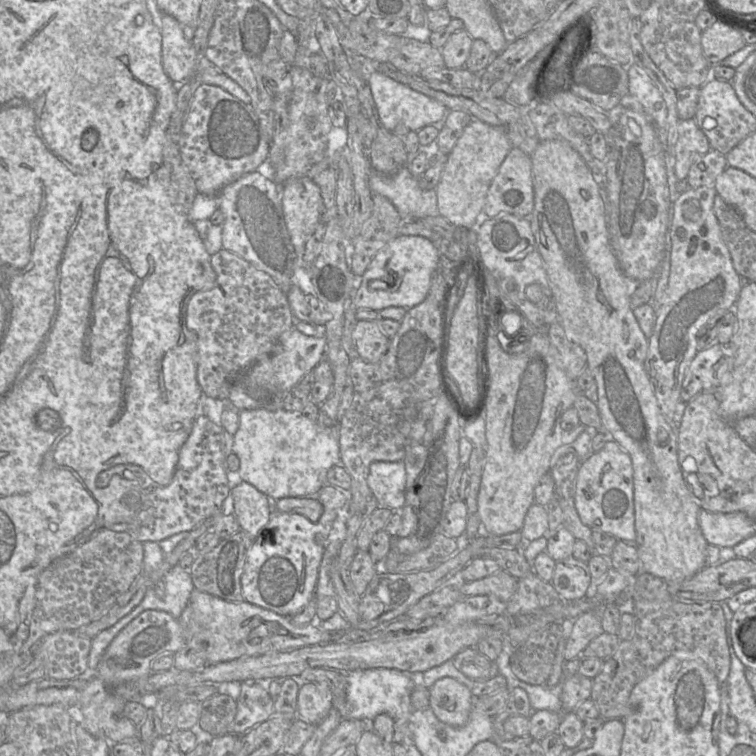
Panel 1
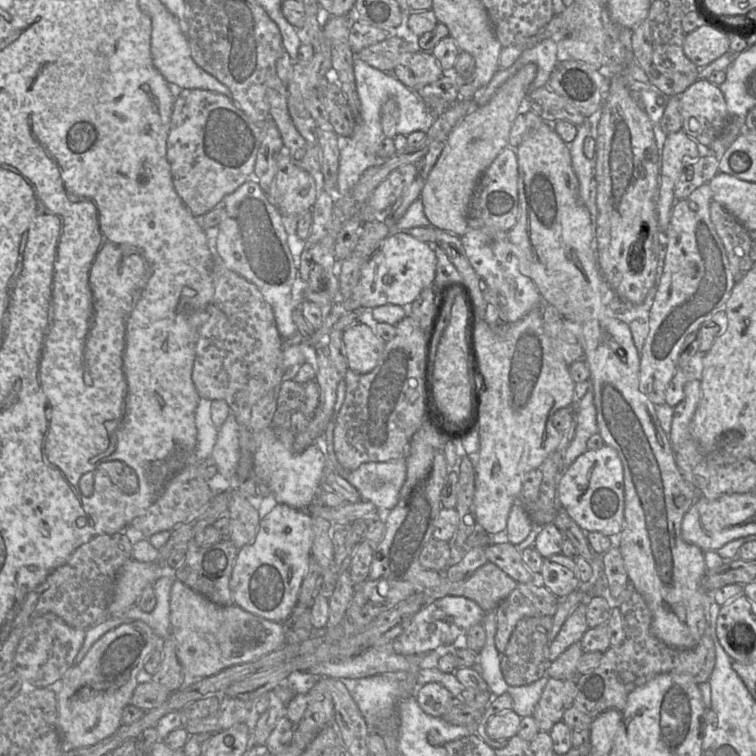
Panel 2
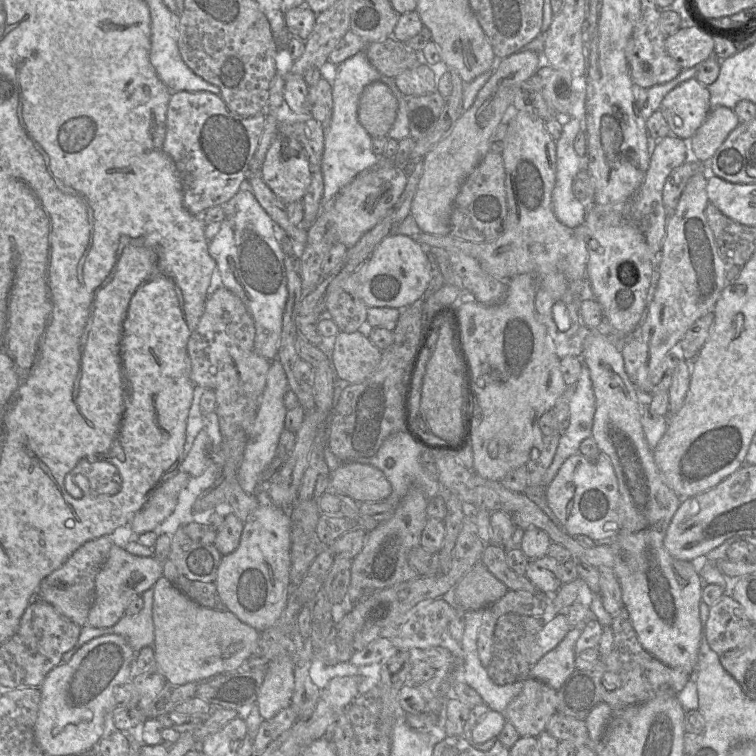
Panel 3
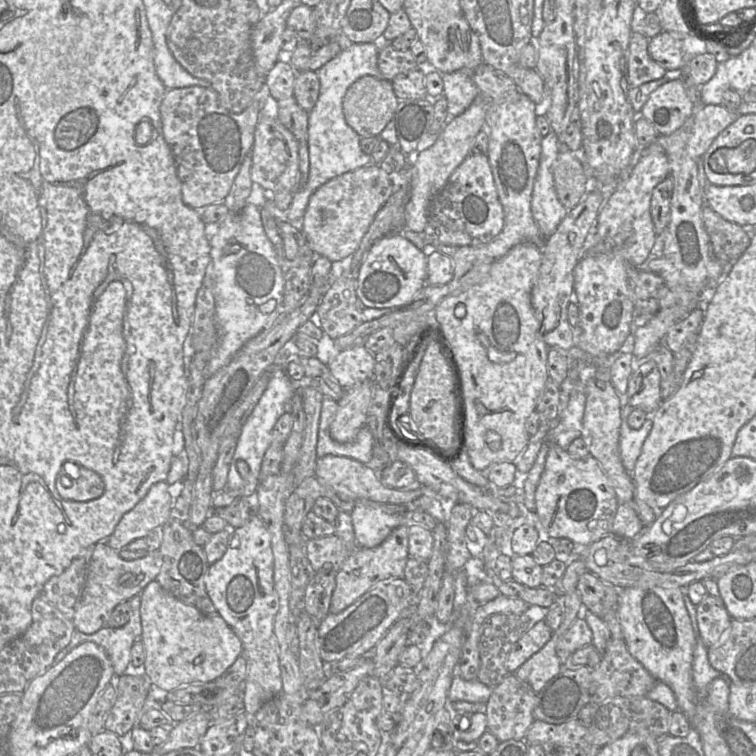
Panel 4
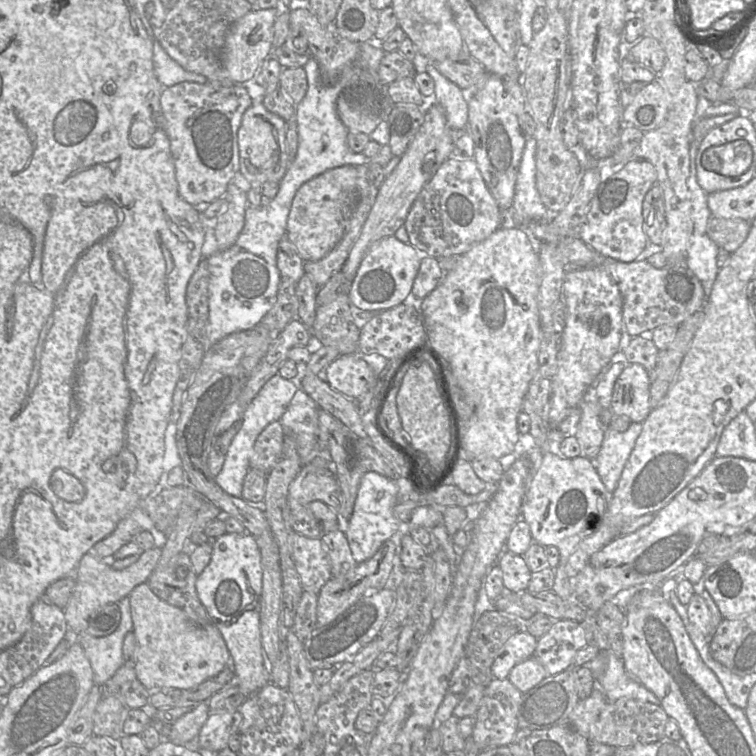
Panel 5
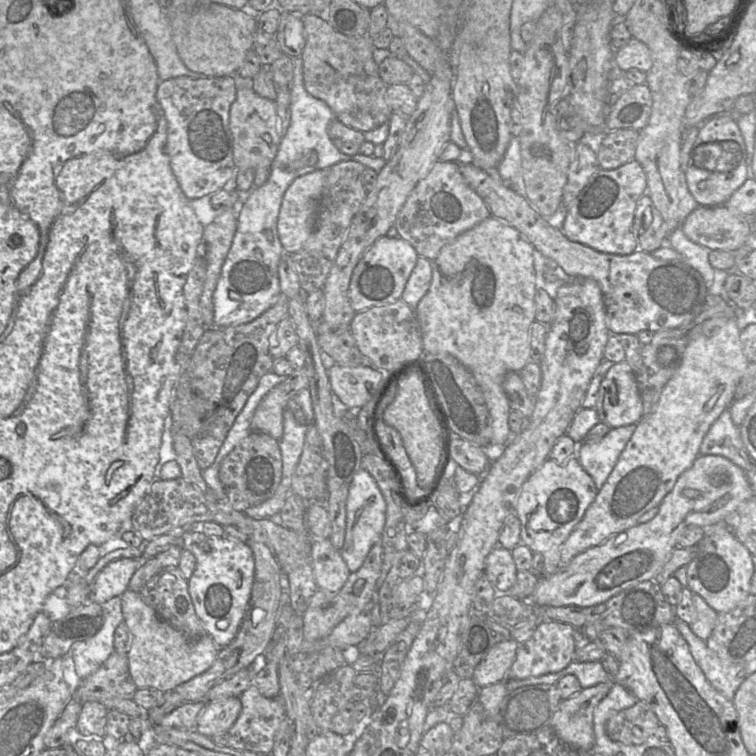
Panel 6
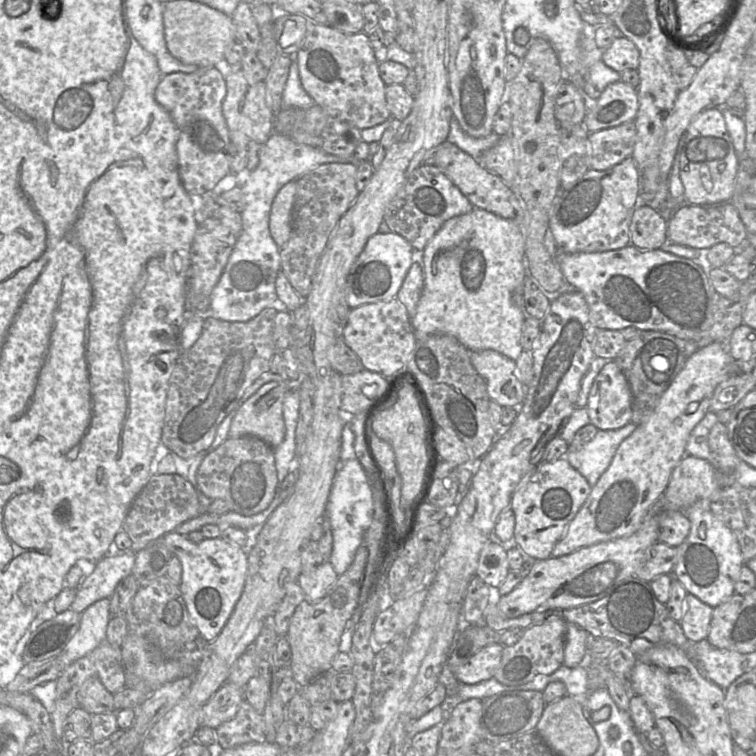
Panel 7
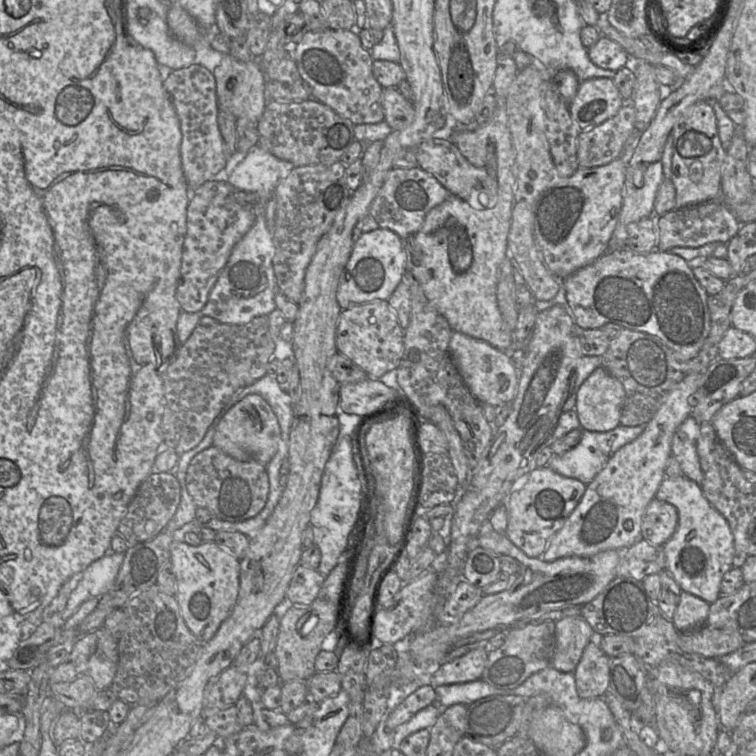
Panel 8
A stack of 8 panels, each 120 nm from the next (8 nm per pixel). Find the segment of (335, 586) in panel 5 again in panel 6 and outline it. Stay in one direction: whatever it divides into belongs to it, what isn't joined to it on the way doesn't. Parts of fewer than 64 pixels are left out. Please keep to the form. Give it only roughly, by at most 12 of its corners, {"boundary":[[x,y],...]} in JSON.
{"boundary":[[375,544],[338,591],[319,590],[303,614],[304,638],[330,634],[366,612],[381,573]]}

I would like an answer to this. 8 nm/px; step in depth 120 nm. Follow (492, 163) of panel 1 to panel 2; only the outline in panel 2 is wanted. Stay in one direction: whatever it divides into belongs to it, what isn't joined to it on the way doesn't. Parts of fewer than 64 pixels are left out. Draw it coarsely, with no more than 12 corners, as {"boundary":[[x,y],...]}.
{"boundary":[[523,66],[450,132],[420,195],[462,236],[484,171],[509,145],[537,66]]}

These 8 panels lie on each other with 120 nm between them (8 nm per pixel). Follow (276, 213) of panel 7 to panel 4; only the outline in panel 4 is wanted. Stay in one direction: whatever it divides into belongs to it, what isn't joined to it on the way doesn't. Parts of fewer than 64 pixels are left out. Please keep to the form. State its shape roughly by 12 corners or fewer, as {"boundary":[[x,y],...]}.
{"boundary":[[363,166],[310,196],[302,223],[316,255],[353,255],[393,193]]}

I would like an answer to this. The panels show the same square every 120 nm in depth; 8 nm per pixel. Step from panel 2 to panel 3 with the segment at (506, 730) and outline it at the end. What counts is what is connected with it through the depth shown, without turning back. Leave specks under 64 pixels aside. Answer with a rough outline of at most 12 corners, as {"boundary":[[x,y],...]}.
{"boundary":[[488,708],[478,720],[469,715],[464,725],[471,743],[486,751],[499,743],[507,719]]}

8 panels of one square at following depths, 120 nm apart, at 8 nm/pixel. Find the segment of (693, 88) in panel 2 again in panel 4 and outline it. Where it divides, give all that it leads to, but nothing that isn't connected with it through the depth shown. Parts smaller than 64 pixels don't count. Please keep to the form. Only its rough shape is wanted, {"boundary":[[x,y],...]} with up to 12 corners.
{"boundary":[[686,80],[653,91],[638,116],[670,135],[695,113]]}

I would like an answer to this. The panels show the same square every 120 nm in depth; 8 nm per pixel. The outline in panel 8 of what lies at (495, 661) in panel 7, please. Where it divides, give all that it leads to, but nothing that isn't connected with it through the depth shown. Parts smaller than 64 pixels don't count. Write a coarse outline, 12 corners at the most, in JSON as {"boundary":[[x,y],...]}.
{"boundary":[[488,649],[442,663],[432,687],[481,679]]}

